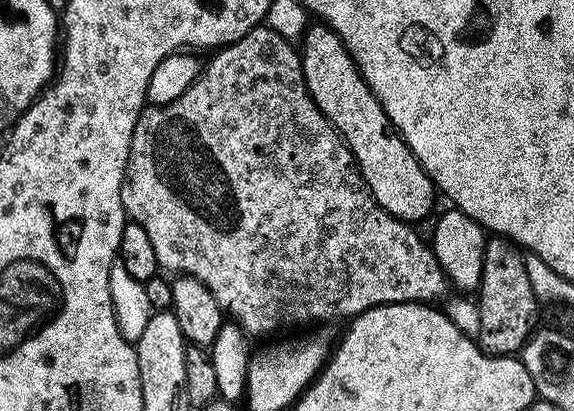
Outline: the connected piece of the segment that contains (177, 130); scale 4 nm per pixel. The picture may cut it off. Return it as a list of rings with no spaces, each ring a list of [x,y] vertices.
[[[258,26],[252,28],[242,40],[226,44],[210,56],[213,57],[209,64],[207,60],[201,75],[181,97],[170,104],[150,107],[147,112],[149,124],[142,123],[133,131],[131,163],[125,170],[121,201],[126,217],[147,230],[158,265],[164,271],[166,268],[171,272],[169,274],[193,276],[205,284],[224,315],[232,318],[237,327],[244,330],[250,338],[269,336],[288,324],[309,324],[312,320],[333,320],[336,316],[352,318],[384,304],[437,302],[447,289],[447,281],[432,247],[426,241],[425,244],[421,241],[421,236],[413,229],[416,227],[412,223],[396,220],[390,212],[378,206],[375,197],[369,195],[369,187],[361,177],[361,171],[357,169],[357,163],[353,161],[345,139],[321,113],[319,106],[315,106],[307,90],[300,51],[275,30]]]

